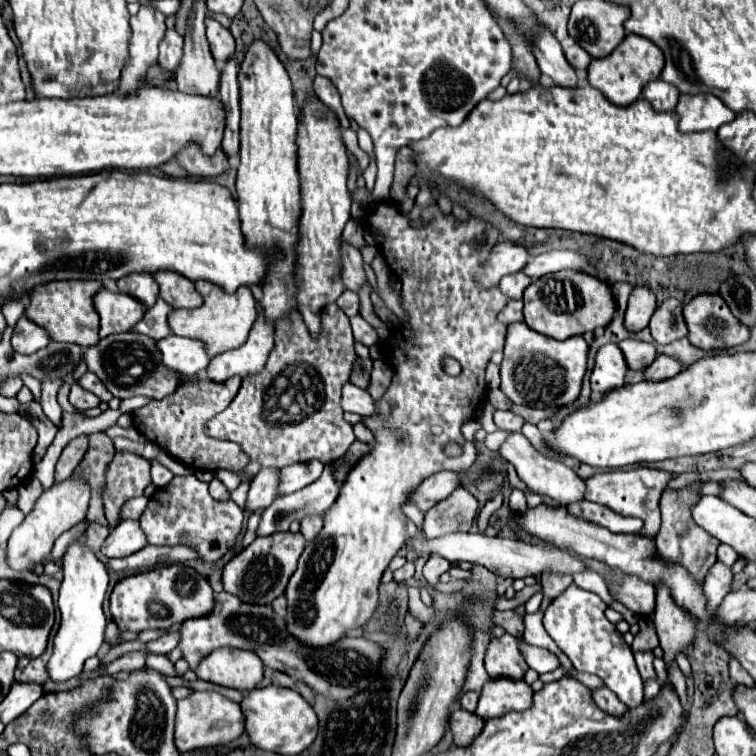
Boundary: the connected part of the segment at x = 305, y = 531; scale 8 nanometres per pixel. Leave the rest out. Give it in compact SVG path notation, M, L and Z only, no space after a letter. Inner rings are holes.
M311 516L311 518L301 520L301 534L303 534L303 538L307 542L311 542L311 538L315 538L321 532L321 526L323 526L323 518L319 518L319 516Z

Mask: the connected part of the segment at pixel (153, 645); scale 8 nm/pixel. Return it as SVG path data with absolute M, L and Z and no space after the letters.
M169 632L169 634L149 642L147 650L153 652L153 654L165 654L165 652L171 652L177 646L177 642L179 642L179 634L177 632Z

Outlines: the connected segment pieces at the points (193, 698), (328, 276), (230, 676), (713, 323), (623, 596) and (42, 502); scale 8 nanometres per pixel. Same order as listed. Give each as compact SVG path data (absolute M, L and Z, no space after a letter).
M215 690L191 692L187 698L177 702L175 746L181 754L199 750L199 748L225 746L225 744L237 740L243 732L245 732L245 716L243 716L241 706Z
M307 100L303 118L297 130L297 156L301 176L301 240L297 244L297 284L299 284L299 312L313 338L321 334L321 310L333 304L345 284L341 282L341 234L351 220L351 192L347 188L349 160L347 148L341 140L339 122L333 110L319 100Z
M221 648L203 660L195 674L217 686L251 692L263 680L263 662L249 650Z
M699 294L691 302L683 306L683 316L689 328L689 342L703 350L723 350L731 346L739 346L749 338L749 328L741 324L725 304L725 300L719 294Z
M607 566L607 572L603 574L607 588L611 596L625 604L629 610L633 610L639 616L651 618L655 610L655 586L651 582L645 582L643 578L637 578L635 574L621 574L621 570Z
M75 476L69 480L51 486L41 494L37 500L35 508L25 516L25 520L13 530L9 542L7 542L7 564L11 570L25 570L25 572L35 572L37 566L43 566L49 562L51 548L55 540L67 532L69 528L77 526L79 522L85 520L87 514L87 504L89 504L89 486Z

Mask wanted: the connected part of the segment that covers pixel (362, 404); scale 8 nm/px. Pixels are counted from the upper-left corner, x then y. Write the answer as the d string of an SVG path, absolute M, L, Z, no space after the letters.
M347 382L343 386L343 400L341 400L341 406L345 412L355 412L355 414L361 414L365 418L373 416L377 412L375 408L375 400L371 398L371 394L367 390L361 390L357 388L355 384Z

